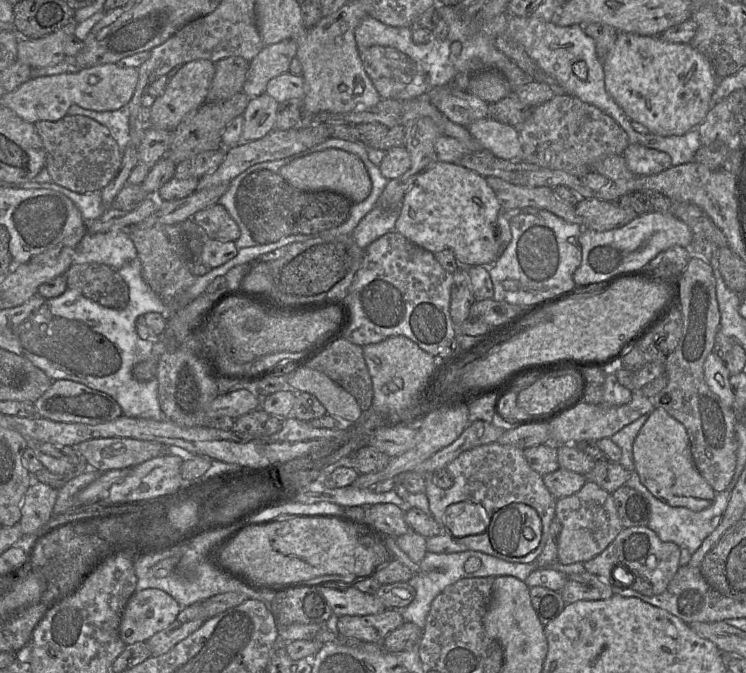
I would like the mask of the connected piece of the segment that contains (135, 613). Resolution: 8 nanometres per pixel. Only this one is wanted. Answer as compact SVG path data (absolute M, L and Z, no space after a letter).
M147 588L135 592L128 600L119 625L119 635L126 644L146 642L156 632L169 626L177 617L182 607L169 594L156 588Z

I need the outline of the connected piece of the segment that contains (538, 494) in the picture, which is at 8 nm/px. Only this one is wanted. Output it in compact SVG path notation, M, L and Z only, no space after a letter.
M496 441L464 451L445 467L453 478L453 484L448 489L439 488L433 482L433 474L423 475L430 511L441 531L443 532L444 511L448 506L458 502L469 501L481 505L489 515L489 522L494 512L511 503L529 505L536 510L541 519L539 544L525 556L508 558L513 563L535 563L546 544L550 524L555 517L556 499L545 486L543 476L529 466L523 450Z

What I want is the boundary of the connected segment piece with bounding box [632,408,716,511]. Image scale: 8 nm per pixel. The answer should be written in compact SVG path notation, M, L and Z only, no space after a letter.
M654 408L636 436L633 447L635 471L653 495L670 506L700 511L710 506L716 491L696 468L687 431L663 408Z

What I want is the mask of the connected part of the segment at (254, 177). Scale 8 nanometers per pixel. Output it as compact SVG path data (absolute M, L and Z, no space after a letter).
M246 169L230 182L219 203L226 208L239 229L246 227L252 239L261 245L274 243L290 235L314 234L336 228L347 221L353 205L347 197L333 191L300 191L286 182L279 173L267 169L260 169L251 174Z

